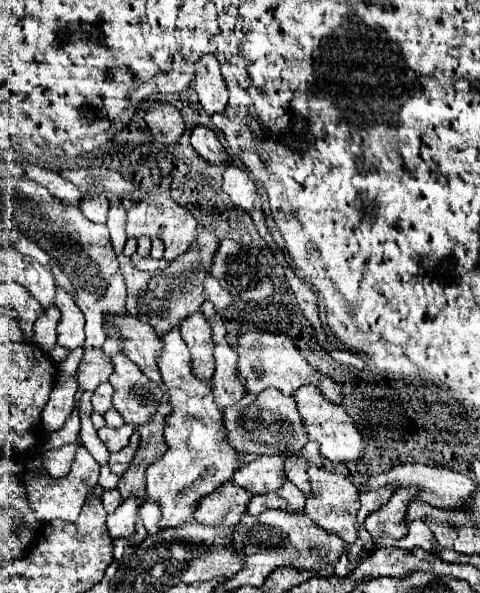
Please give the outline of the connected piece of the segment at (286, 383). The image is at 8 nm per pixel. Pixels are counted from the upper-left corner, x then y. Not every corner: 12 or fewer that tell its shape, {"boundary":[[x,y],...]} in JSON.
{"boundary":[[280,332],[238,336],[246,392],[292,396],[314,384],[338,404],[340,388]]}

